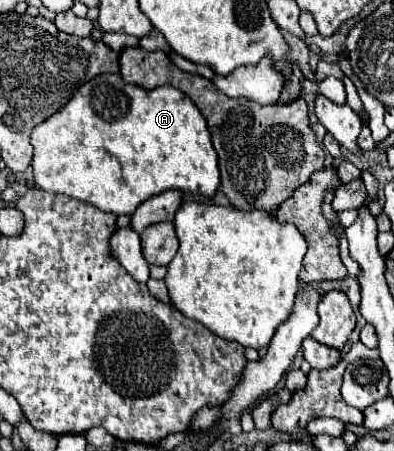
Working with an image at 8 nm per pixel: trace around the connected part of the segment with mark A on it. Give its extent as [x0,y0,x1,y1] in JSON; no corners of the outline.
[30,74,220,214]

